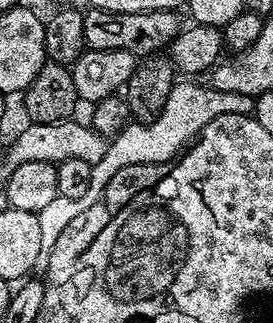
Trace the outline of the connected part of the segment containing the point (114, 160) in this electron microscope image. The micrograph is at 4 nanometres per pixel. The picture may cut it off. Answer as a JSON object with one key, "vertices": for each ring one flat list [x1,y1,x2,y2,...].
{"vertices":[[184,82,188,84,173,83,170,90,170,98,166,106,154,118,154,122,141,124,129,122,122,131,108,140,106,154,102,154,99,162,92,165,90,174,89,197,95,198,104,192,104,188,126,166,138,166,139,164,166,164,176,159,178,153,185,146,196,139,197,134,204,129,206,122,210,122,218,114,227,112,247,113,250,108,249,97,240,96,237,92,217,92,207,90,200,92,196,82]]}

